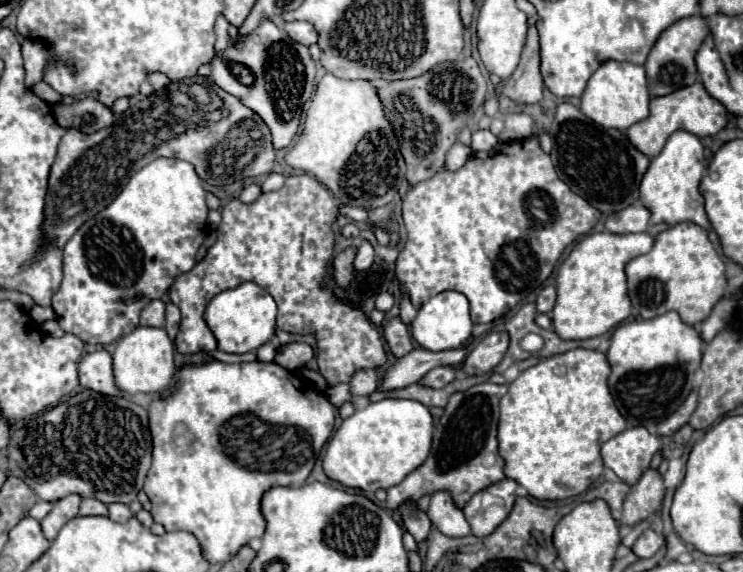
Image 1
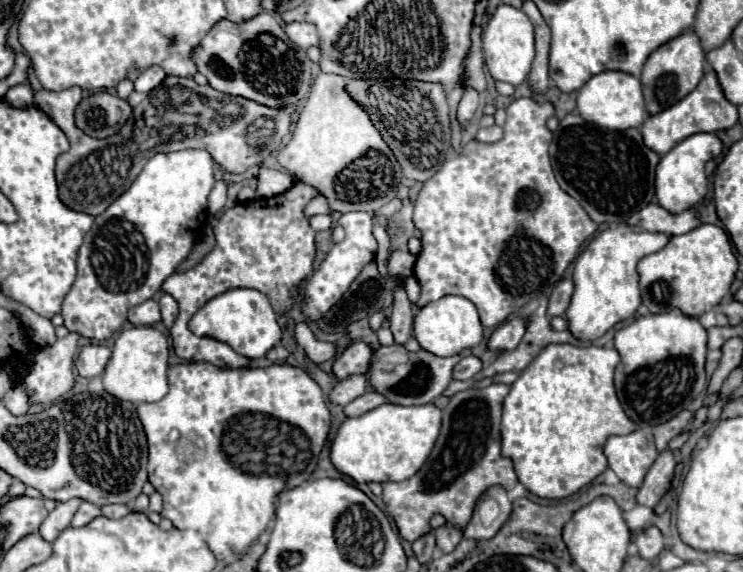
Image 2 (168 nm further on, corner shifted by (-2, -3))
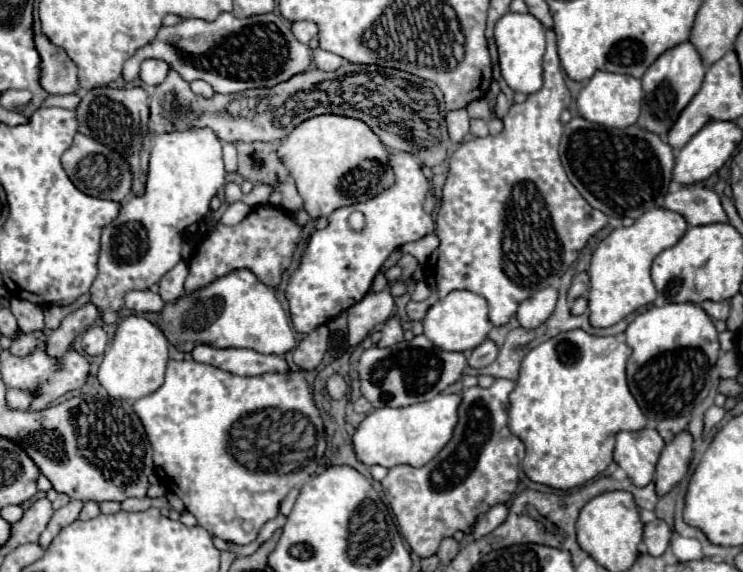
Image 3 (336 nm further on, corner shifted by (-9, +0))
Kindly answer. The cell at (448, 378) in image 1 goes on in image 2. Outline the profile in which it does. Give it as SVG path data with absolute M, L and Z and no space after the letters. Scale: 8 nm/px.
M476 356L462 358L462 360L458 362L458 366L454 368L452 378L454 378L454 380L470 380L476 372L480 372L480 368L482 368L482 362L480 362Z

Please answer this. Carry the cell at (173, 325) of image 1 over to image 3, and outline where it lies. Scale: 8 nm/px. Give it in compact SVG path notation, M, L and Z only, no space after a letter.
M179 261L171 271L167 271L159 281L159 295L163 301L175 301L183 293L183 283L187 277L187 263Z

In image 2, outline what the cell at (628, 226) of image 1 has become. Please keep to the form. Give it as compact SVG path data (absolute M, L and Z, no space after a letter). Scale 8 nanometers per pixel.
M648 204L638 214L632 214L628 218L630 226L640 226L648 232L664 232L664 234L684 234L692 228L696 228L700 222L694 216L694 210L686 210L686 214L672 216L670 212L662 210L658 204Z

